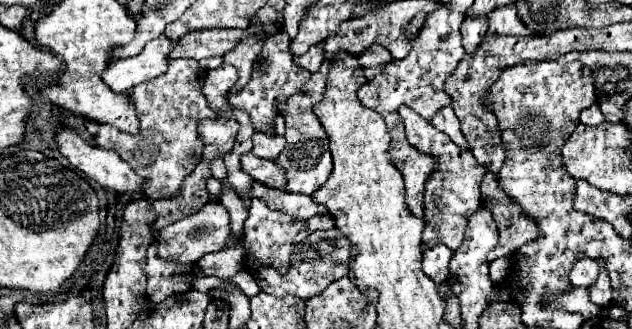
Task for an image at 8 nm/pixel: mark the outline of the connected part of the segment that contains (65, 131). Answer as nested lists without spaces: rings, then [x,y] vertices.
[[[59,128],[59,130],[57,130],[57,144],[59,144],[59,152],[61,152],[77,170],[81,170],[83,174],[87,174],[89,178],[97,180],[101,186],[105,186],[105,188],[109,188],[109,190],[115,190],[115,192],[119,192],[119,194],[125,194],[125,192],[141,192],[141,190],[145,188],[145,184],[147,184],[147,180],[141,178],[141,176],[137,176],[137,174],[131,170],[131,166],[129,166],[125,160],[121,160],[121,156],[119,156],[117,152],[113,152],[113,150],[101,150],[101,148],[97,148],[97,146],[89,146],[89,144],[87,144],[85,140],[81,140],[81,138],[77,136],[77,132],[73,132],[71,128]]]

